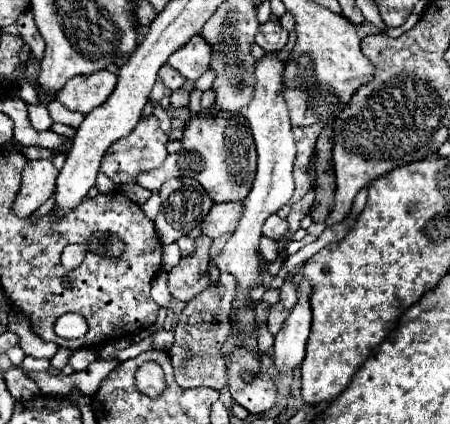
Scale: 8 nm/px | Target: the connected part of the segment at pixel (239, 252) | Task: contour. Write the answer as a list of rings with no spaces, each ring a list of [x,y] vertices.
[[[279,19],[259,25],[259,31],[255,35],[255,43],[265,51],[265,55],[255,63],[255,93],[253,93],[251,103],[245,109],[245,117],[251,125],[255,145],[257,145],[257,155],[259,155],[257,157],[257,175],[255,175],[251,193],[243,201],[245,211],[243,211],[243,217],[241,217],[235,233],[231,235],[231,239],[227,241],[223,251],[217,257],[213,257],[213,265],[219,271],[229,271],[237,277],[237,297],[235,297],[235,305],[233,305],[235,311],[231,315],[237,321],[233,325],[233,331],[239,337],[251,335],[251,331],[255,327],[255,313],[251,307],[243,307],[243,301],[251,289],[257,289],[263,285],[263,277],[259,271],[259,261],[257,261],[261,227],[267,221],[267,217],[277,213],[293,195],[293,161],[295,161],[297,151],[295,151],[295,141],[291,135],[289,109],[287,109],[285,95],[283,95],[285,63],[277,55],[285,47],[287,37],[289,37],[289,31],[285,31],[281,27]]]

